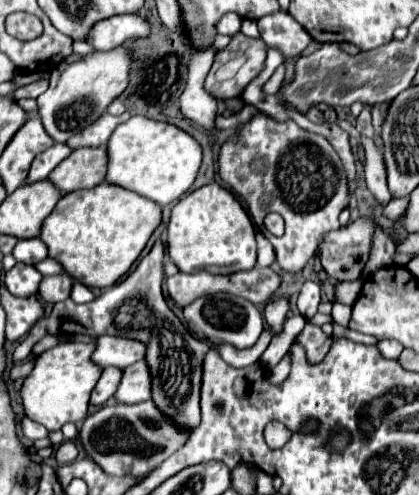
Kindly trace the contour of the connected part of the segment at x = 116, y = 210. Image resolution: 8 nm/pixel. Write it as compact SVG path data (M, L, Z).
M102 182L88 190L64 194L46 218L40 240L74 280L94 288L108 288L130 270L160 222L162 208L156 202L122 186Z

